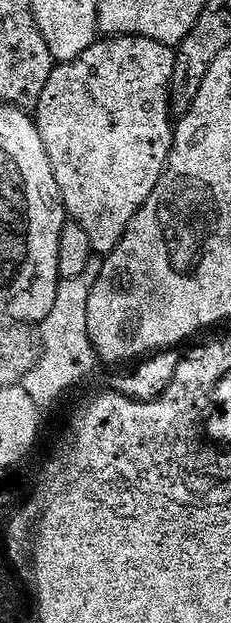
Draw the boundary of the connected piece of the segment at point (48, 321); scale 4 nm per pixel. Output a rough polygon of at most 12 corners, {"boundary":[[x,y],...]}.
{"boundary":[[104,260],[62,280],[21,386],[51,404],[94,365],[87,301]]}

